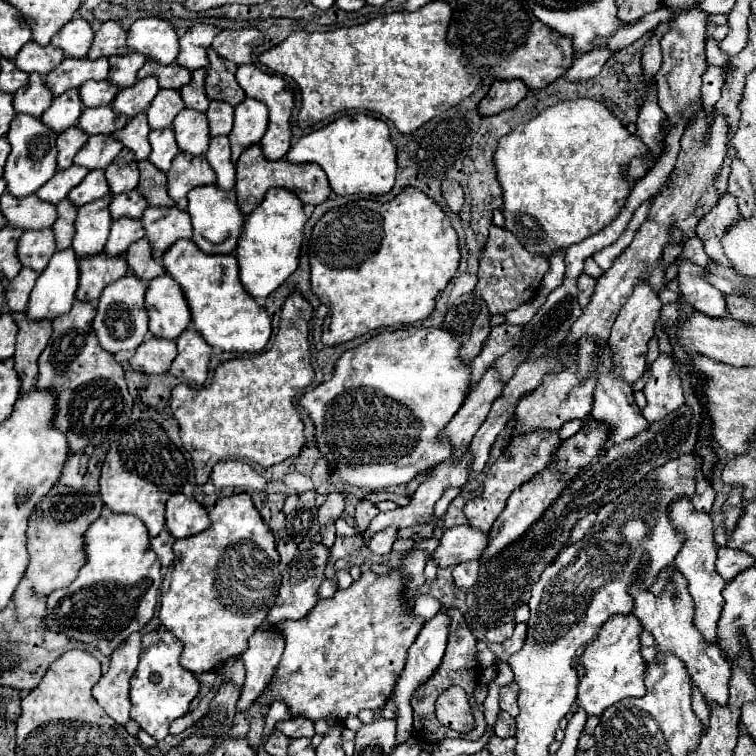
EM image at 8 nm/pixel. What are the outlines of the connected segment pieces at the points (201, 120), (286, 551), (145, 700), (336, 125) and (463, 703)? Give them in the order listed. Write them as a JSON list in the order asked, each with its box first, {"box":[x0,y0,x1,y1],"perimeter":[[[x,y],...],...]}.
[{"box":[173,108,211,156],"perimeter":[[[185,108],[173,120],[173,130],[181,152],[191,156],[203,156],[207,152],[211,136],[209,136],[209,124],[203,112],[193,112]]]},{"box":[277,538,297,564],"perimeter":[[[285,538],[285,540],[279,540],[277,542],[277,550],[279,550],[279,556],[281,556],[281,562],[283,564],[289,564],[297,552],[297,544],[291,540],[291,538]]]},{"box":[129,630,199,742],"perimeter":[[[155,630],[143,636],[141,660],[131,678],[129,700],[131,700],[131,718],[153,736],[157,742],[169,734],[169,724],[189,712],[191,700],[199,692],[197,678],[179,664],[183,644],[167,630]]]},{"box":[285,114,395,196],"perimeter":[[[369,114],[357,116],[341,116],[331,124],[303,136],[285,156],[287,162],[303,164],[315,162],[319,164],[333,188],[339,196],[351,194],[369,194],[369,196],[383,196],[395,184],[395,146],[389,140],[389,128],[381,118]]]},{"box":[435,688,473,732],"perimeter":[[[447,688],[435,704],[437,718],[443,726],[453,728],[457,732],[469,732],[473,730],[473,714],[469,708],[469,700],[463,688]]]}]

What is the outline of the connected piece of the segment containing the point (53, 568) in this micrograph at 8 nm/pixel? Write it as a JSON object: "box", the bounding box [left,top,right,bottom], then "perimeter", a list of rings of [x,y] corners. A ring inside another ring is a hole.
{"box":[25,480,103,596],"perimeter":[[[61,480],[41,498],[37,508],[29,516],[27,524],[27,552],[29,564],[25,570],[25,578],[31,580],[33,592],[39,596],[49,596],[55,590],[69,586],[79,568],[85,564],[83,554],[83,534],[101,514],[103,502],[99,494],[77,492],[63,484]]]}

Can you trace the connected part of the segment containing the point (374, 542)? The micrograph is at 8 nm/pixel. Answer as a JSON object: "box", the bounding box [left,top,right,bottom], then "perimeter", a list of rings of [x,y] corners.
{"box":[367,528,397,556],"perimeter":[[[385,528],[381,532],[377,532],[369,542],[367,542],[367,548],[373,552],[373,554],[379,554],[379,556],[385,556],[389,554],[393,542],[397,540],[397,528]]]}

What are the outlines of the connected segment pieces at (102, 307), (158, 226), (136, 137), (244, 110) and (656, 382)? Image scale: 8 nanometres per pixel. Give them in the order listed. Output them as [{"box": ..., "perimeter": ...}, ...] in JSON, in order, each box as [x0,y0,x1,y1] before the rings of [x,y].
[{"box":[93,274,147,354],"perimeter":[[[133,274],[119,278],[109,284],[97,302],[97,316],[93,320],[93,330],[97,334],[99,346],[111,354],[121,350],[135,350],[147,334],[147,312],[143,306],[143,294],[147,290],[147,282],[137,280]]]},{"box":[141,208,191,262],"perimeter":[[[147,208],[143,212],[141,224],[145,236],[151,244],[153,260],[161,262],[163,252],[179,238],[191,238],[191,220],[189,214],[179,208]]]},{"box":[113,112,151,160],"perimeter":[[[141,112],[123,130],[117,130],[113,138],[119,140],[125,148],[129,148],[137,160],[147,160],[147,156],[151,154],[151,144],[147,140],[149,132],[151,128],[147,124],[147,116],[145,112]]]},{"box":[229,98,267,164],"perimeter":[[[247,98],[235,108],[235,124],[229,134],[231,162],[237,164],[241,152],[253,144],[259,144],[267,130],[267,108],[259,100]]]},{"box":[643,354,685,422],"perimeter":[[[659,354],[659,358],[649,366],[649,370],[651,380],[643,390],[647,398],[643,416],[649,422],[657,422],[677,410],[685,402],[685,396],[681,390],[681,382],[673,380],[673,356]]]}]

